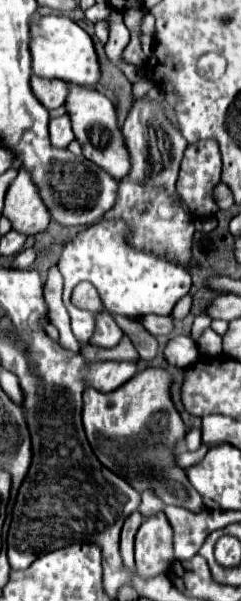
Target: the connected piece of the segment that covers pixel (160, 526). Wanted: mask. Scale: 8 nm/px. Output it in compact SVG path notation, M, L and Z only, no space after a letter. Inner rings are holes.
M163 512L149 516L135 536L137 574L143 580L165 574L175 562L173 528Z

